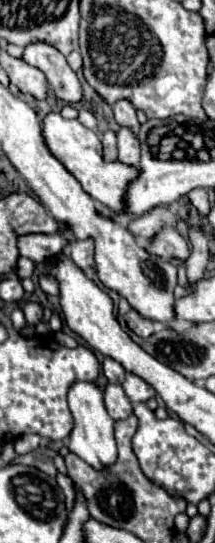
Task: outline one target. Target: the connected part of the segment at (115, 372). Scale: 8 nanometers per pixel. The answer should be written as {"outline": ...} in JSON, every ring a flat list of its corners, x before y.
{"outline":[[105,358,103,360,103,374,107,376,107,380,111,384,121,384,125,378,125,368,119,362,115,362,113,358]]}

